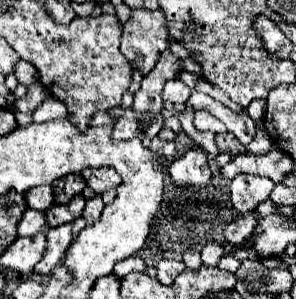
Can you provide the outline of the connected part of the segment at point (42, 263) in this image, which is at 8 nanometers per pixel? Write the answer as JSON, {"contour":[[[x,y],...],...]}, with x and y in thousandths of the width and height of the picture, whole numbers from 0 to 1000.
{"contour":[[[270,726],[250,746],[216,746],[216,753],[162,766],[162,779],[155,779],[155,839],[149,839],[142,866],[122,880],[115,913],[162,920],[196,880],[209,880],[230,826],[257,806],[264,779],[284,759],[291,759],[291,739]]]}

